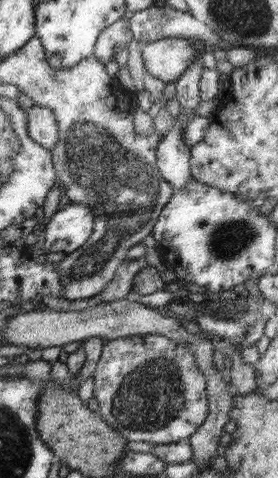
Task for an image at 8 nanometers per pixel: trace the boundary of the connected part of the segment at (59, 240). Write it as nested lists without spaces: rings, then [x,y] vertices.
[[[69,204],[46,225],[41,247],[46,254],[70,254],[88,241],[94,227],[94,215],[86,205]]]

